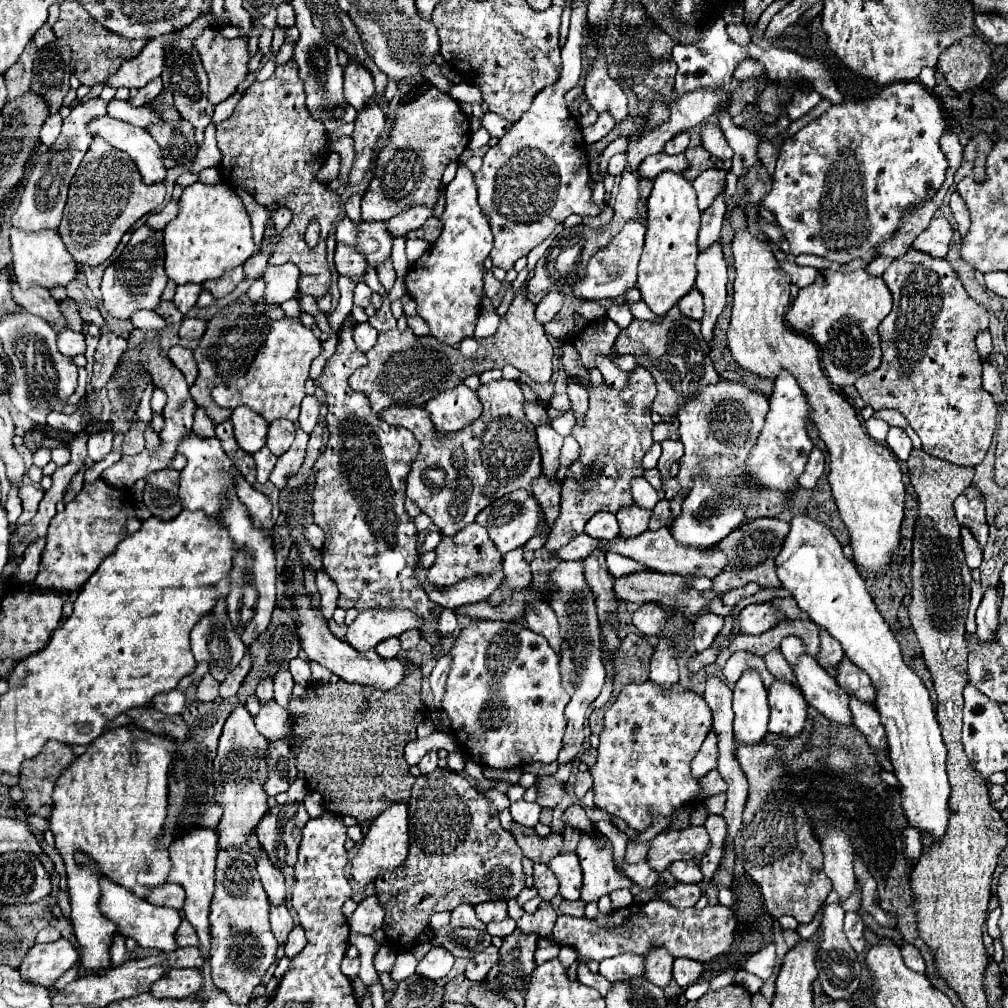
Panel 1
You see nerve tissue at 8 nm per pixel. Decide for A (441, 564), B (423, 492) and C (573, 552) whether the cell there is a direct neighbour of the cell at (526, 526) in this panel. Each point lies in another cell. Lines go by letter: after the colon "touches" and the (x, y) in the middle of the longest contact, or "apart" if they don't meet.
A: touches (489, 537)
B: touches (499, 498)
C: apart

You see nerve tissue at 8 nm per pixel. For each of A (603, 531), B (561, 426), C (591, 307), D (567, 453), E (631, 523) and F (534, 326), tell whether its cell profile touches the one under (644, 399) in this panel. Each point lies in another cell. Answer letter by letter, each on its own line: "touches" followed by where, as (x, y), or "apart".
A: touches (596, 513)
B: touches (572, 427)
C: apart
D: touches (579, 450)
E: touches (624, 507)
F: apart

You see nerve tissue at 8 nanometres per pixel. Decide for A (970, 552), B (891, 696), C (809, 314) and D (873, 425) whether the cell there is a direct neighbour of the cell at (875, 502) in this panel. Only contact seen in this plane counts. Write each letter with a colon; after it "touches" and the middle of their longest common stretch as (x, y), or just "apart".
A: apart
B: touches (859, 572)
C: touches (816, 346)
D: touches (870, 435)

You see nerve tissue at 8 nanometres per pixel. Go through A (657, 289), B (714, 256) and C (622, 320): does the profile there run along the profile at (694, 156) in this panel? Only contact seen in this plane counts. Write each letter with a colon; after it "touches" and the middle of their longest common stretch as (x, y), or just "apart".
A: touches (685, 178)
B: apart
C: apart

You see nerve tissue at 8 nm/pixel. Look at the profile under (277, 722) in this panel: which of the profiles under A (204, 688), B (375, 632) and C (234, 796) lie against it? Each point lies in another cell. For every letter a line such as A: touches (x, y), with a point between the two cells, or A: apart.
A: apart
B: apart
C: touches (259, 731)

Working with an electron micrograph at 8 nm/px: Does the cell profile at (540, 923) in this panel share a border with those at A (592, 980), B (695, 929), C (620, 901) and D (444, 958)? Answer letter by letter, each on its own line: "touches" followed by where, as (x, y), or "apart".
A: apart
B: touches (553, 925)
C: apart
D: apart

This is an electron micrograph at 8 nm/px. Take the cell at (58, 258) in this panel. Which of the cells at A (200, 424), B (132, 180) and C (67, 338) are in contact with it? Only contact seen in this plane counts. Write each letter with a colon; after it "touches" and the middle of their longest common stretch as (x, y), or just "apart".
A: apart
B: touches (67, 249)
C: apart

